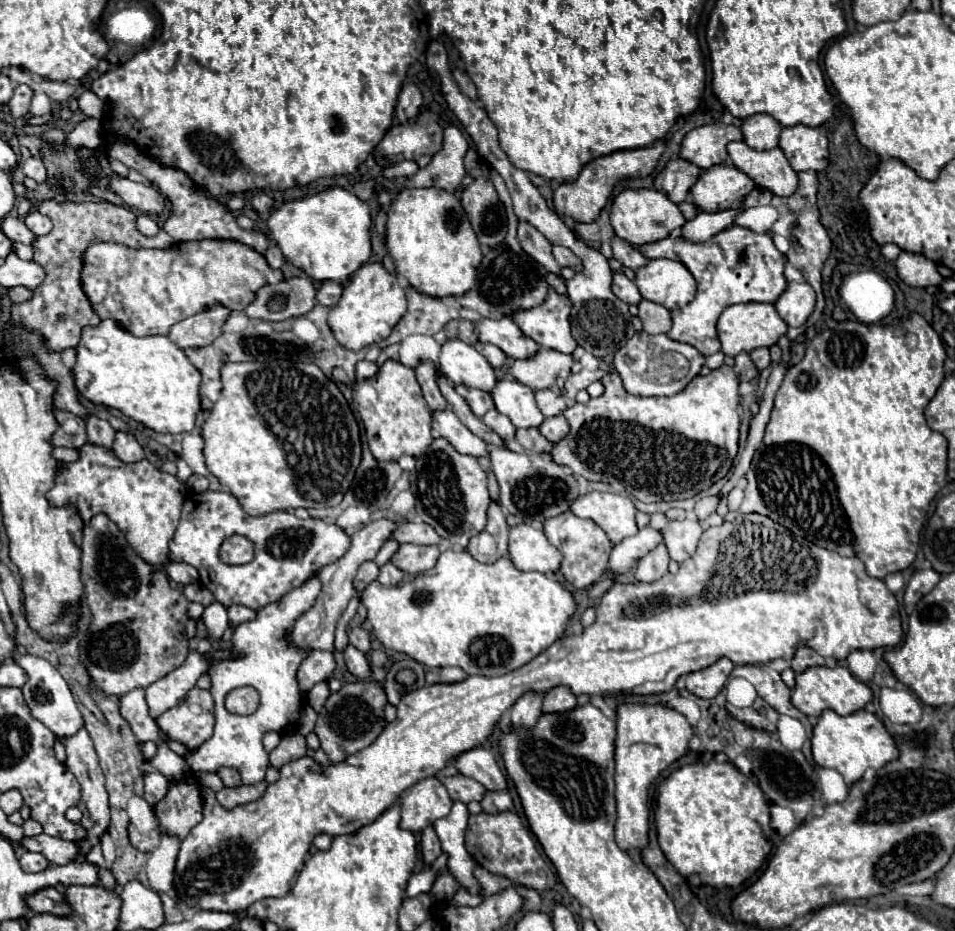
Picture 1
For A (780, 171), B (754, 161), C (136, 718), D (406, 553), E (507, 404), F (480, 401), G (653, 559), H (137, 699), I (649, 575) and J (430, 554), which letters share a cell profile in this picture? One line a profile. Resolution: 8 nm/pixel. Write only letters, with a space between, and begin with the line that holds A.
A B
C H
D J
E
F
G I

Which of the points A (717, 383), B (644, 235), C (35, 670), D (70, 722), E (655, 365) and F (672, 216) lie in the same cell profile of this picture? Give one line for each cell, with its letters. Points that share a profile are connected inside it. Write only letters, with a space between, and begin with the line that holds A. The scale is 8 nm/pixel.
A
B F
C D
E

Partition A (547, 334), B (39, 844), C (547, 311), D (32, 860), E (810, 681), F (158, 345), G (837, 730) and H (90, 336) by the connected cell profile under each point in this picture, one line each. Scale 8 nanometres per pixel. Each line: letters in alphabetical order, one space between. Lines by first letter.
A C
B
D
E
F H
G

